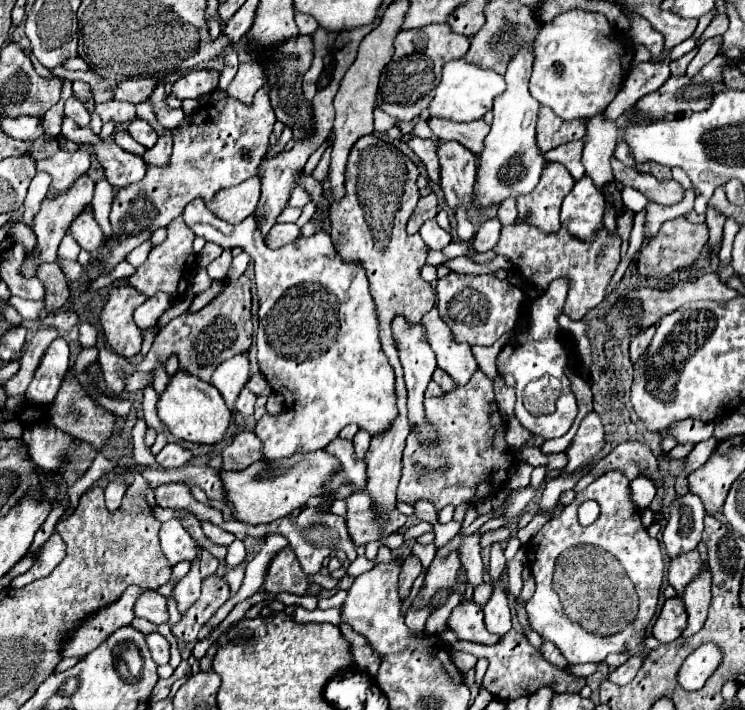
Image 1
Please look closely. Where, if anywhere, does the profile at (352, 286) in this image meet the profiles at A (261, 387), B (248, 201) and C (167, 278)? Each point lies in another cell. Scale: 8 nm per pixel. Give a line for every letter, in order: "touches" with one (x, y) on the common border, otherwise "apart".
A: touches (266, 380)
B: touches (223, 219)
C: touches (188, 225)

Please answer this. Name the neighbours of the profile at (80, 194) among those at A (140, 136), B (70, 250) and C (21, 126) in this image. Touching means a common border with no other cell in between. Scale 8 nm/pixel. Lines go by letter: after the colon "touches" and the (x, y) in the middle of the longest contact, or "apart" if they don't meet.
A: apart
B: touches (59, 244)
C: apart

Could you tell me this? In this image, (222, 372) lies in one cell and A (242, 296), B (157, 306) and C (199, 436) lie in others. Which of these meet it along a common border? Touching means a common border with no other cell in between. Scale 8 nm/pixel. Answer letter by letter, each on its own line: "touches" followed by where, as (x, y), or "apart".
A: touches (223, 361)
B: apart
C: touches (221, 396)

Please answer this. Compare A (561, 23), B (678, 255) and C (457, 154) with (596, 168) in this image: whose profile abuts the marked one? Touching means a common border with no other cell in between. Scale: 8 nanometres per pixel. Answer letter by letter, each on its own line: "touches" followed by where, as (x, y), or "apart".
A: touches (595, 114)
B: apart
C: apart

